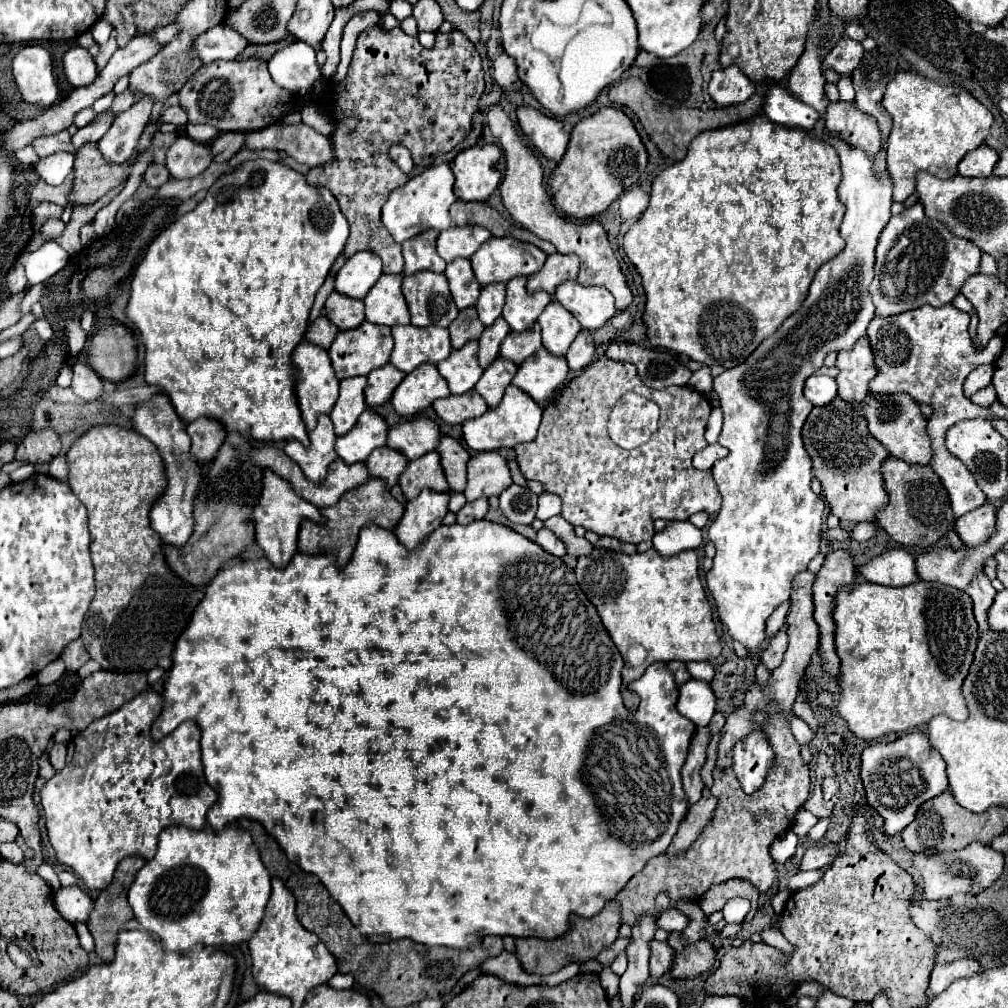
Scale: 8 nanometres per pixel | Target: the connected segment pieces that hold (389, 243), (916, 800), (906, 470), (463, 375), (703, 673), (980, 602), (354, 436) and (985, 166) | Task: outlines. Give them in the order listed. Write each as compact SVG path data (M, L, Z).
M382 152L378 156L370 156L362 162L334 158L326 166L312 168L306 174L306 182L310 186L324 186L336 196L340 210L350 224L350 238L348 238L346 248L344 248L346 258L354 256L360 250L370 250L370 252L376 252L382 258L384 274L400 274L402 272L402 264L404 264L402 248L384 230L384 224L380 220L380 210L386 204L390 192L408 182L408 176L398 166L394 166L394 162L390 162L386 152Z
M910 732L892 744L870 744L862 752L862 782L868 796L868 804L880 812L886 820L884 828L888 836L900 834L916 816L916 810L930 798L948 790L946 764L936 748L932 748L924 732Z
M888 458L882 464L882 474L888 492L888 506L878 514L880 528L884 528L894 542L912 548L928 548L946 538L954 520L954 512L948 492L932 468L908 464L900 458Z
M472 340L464 344L460 350L452 350L450 358L438 364L440 374L446 378L452 394L464 394L474 388L474 384L482 376L482 368L478 366L478 342Z
M692 662L688 664L688 672L692 674L692 678L696 680L706 680L710 682L714 678L714 668L710 662Z
M980 574L978 578L974 578L972 586L966 588L966 594L972 598L974 602L974 616L978 620L978 626L980 626L980 634L988 632L988 610L994 602L994 596L996 596L996 590L992 588L990 580L986 578L986 574Z
M366 410L352 426L350 432L346 432L344 436L338 436L336 454L346 464L364 462L374 448L380 448L386 444L386 434L388 434L388 426L382 420L382 416L378 416L372 410Z
M982 144L980 148L968 152L962 162L958 164L958 174L962 176L992 176L992 170L998 162L998 152L992 150L990 146Z

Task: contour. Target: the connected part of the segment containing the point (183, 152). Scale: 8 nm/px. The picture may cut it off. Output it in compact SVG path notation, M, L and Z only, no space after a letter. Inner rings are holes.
M180 136L168 148L166 168L174 178L194 178L210 166L212 158L214 154L208 144L194 142L188 136Z

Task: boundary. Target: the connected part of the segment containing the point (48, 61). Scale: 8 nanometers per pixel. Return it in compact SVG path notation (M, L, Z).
M24 46L14 56L14 78L26 102L50 108L56 102L52 58L42 46Z

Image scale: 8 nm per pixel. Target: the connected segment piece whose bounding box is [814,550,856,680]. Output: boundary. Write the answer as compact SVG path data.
M834 550L826 556L826 562L822 566L822 570L818 572L818 578L814 582L814 604L816 604L816 610L814 610L814 620L816 624L820 626L820 658L822 658L822 668L832 676L832 678L840 678L840 658L836 654L836 648L834 648L834 618L832 618L832 610L834 610L834 600L836 600L836 594L854 582L854 564L852 564L852 558L846 550Z

